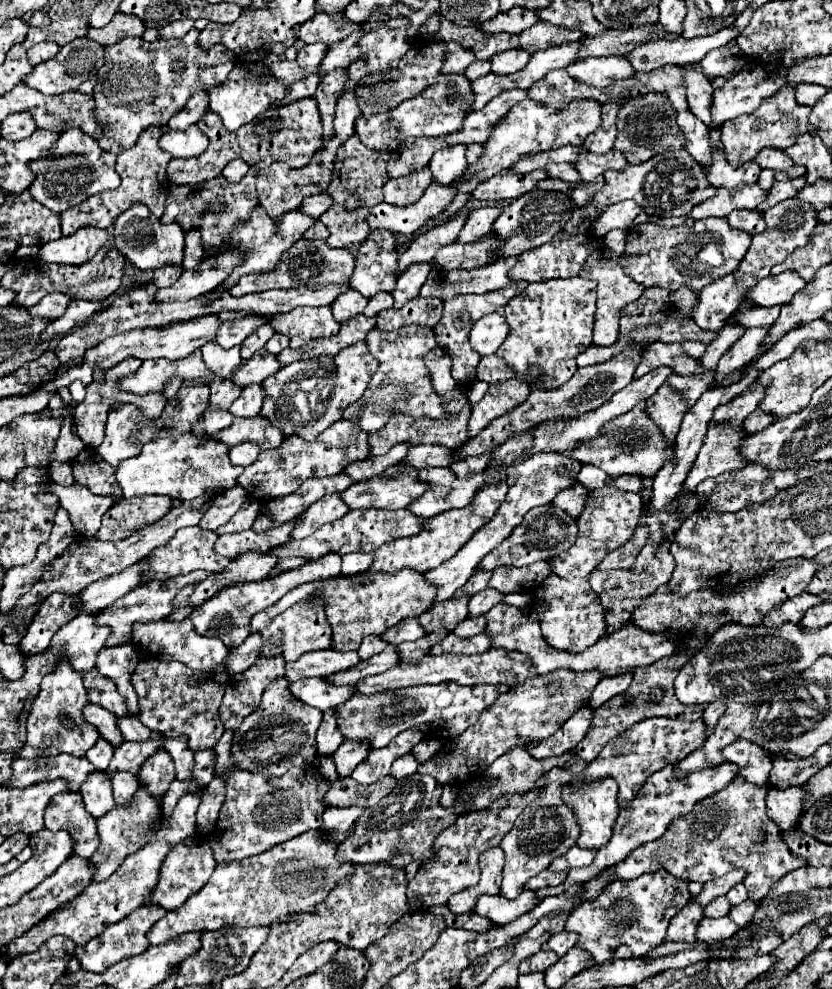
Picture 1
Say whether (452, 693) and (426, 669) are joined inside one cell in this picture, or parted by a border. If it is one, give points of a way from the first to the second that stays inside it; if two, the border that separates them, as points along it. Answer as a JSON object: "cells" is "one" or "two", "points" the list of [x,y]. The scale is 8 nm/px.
{"cells":"two","points":[[354,694],[369,695],[407,686],[435,685],[444,684],[445,682],[454,682],[461,686],[481,684],[506,685],[507,688]]}

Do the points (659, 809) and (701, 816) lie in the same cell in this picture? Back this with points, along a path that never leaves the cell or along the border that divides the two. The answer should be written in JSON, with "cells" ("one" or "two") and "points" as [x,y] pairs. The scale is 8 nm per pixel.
{"cells":"two","points":[[661,838],[674,819],[686,816],[689,812],[692,812],[695,804],[716,793]]}

